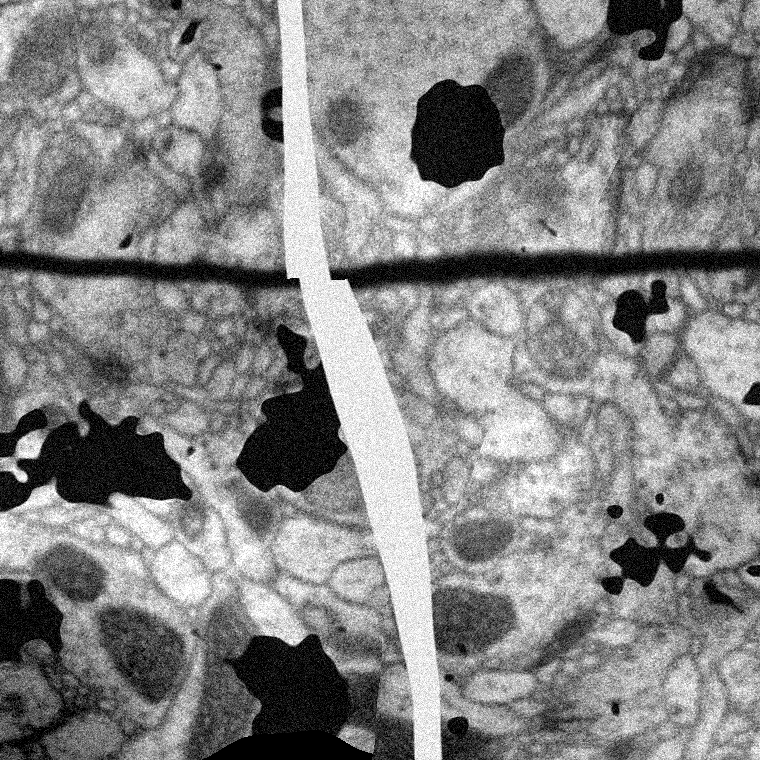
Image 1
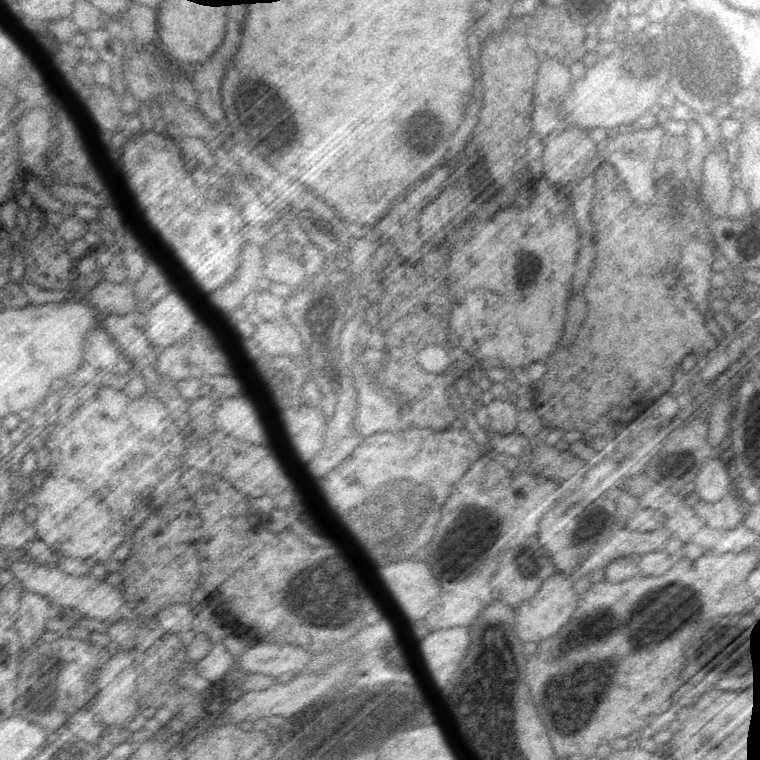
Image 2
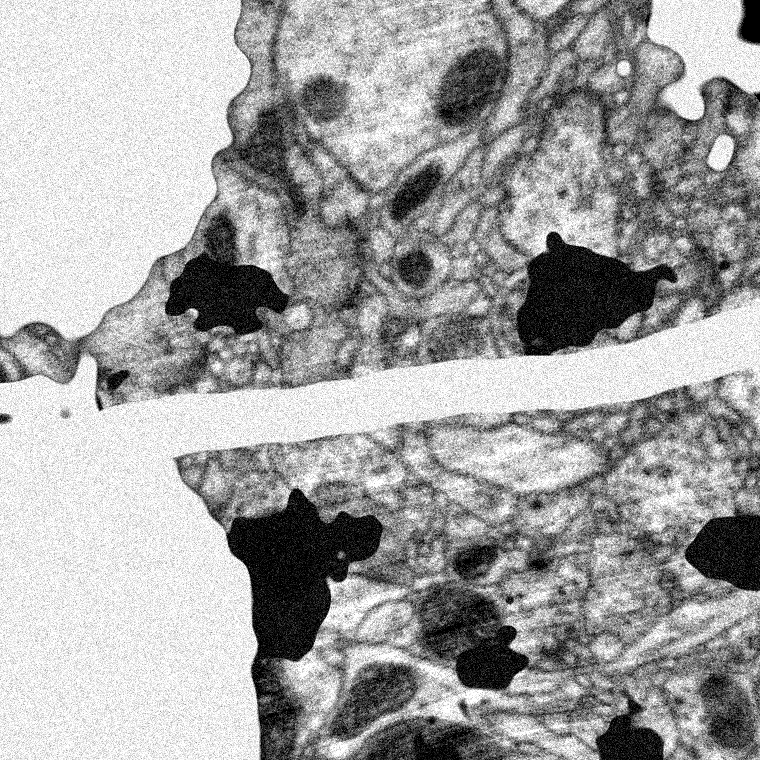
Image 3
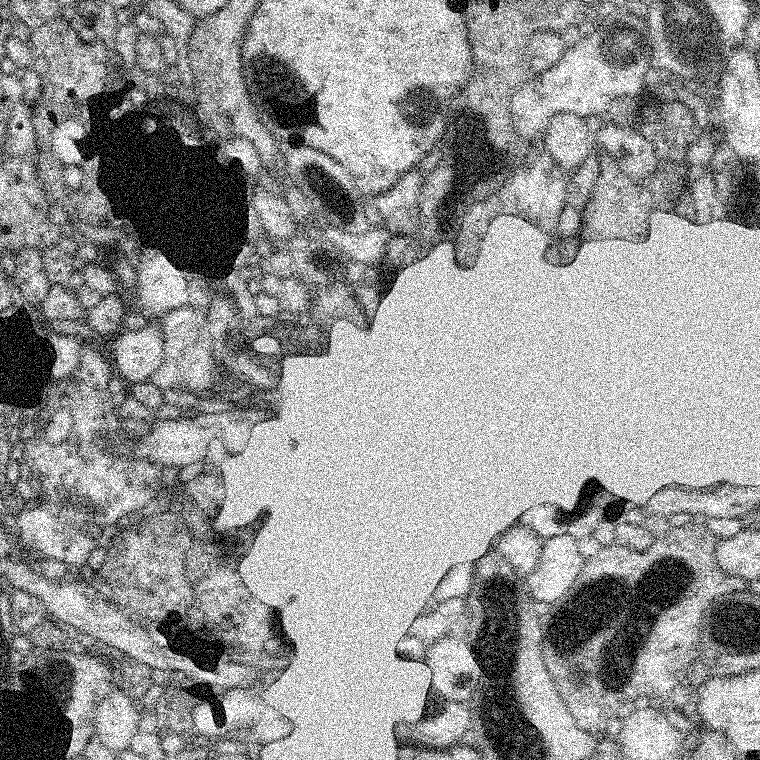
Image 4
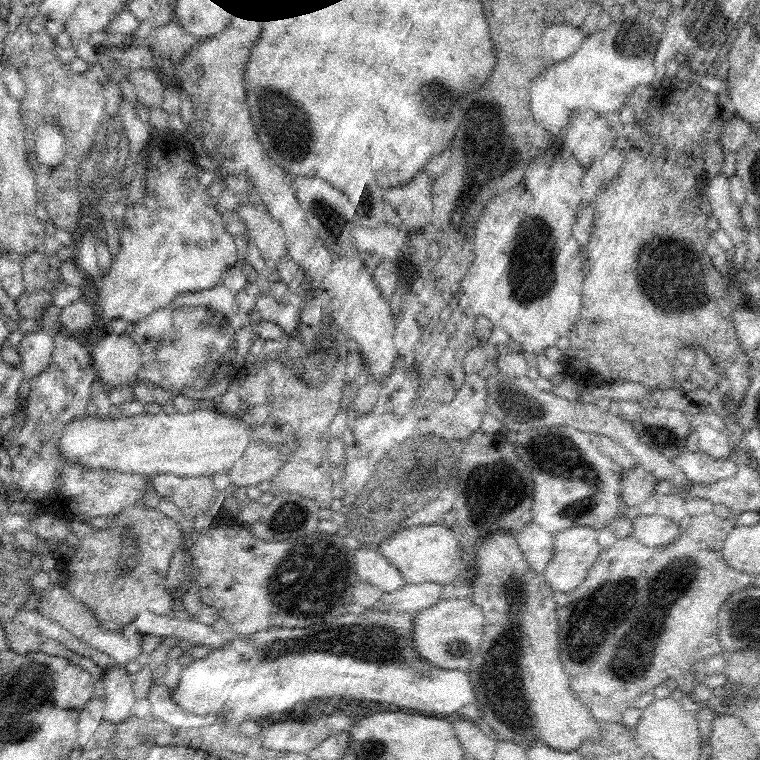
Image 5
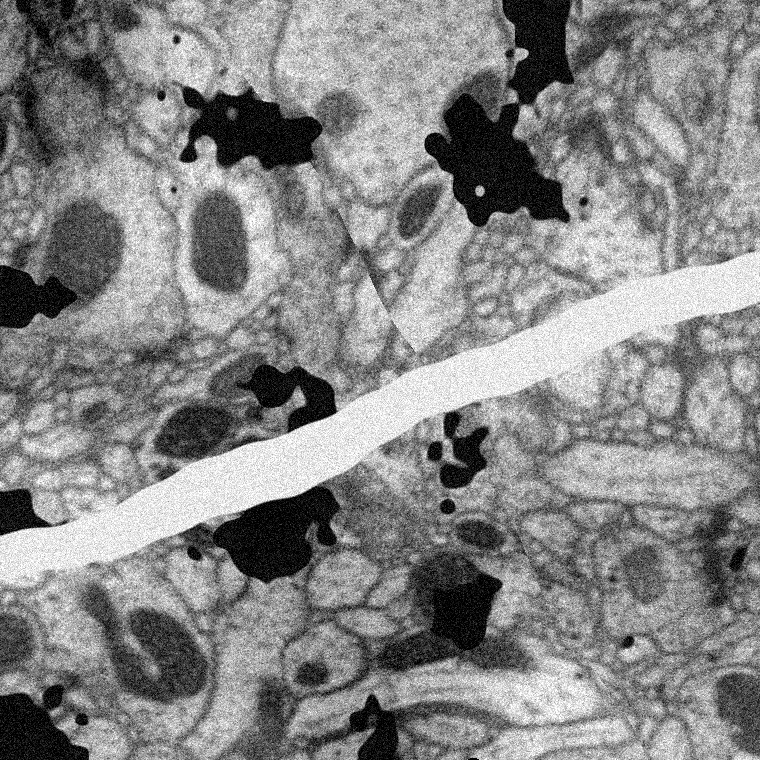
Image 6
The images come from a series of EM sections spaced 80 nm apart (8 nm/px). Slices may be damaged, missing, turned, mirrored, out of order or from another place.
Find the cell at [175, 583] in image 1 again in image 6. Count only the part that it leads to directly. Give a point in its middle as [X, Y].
[191, 573]

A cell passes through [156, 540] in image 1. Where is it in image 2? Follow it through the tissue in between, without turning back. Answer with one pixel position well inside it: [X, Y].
[622, 544]

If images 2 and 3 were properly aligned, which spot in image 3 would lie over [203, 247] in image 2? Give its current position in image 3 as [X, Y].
[524, 212]

